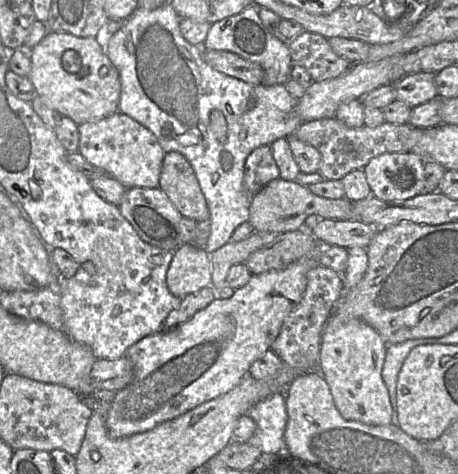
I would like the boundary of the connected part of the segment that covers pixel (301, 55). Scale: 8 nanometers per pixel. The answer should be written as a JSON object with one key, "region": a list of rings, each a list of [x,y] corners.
{"region":[[[304,30],[288,42],[292,64],[304,67],[313,81],[323,81],[346,73],[354,63],[338,56],[328,39]]]}

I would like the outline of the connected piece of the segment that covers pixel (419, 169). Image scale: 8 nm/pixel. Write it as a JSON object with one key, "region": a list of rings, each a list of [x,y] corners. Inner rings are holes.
{"region":[[[414,152],[383,153],[363,168],[372,194],[383,200],[405,200],[424,193],[424,160]]]}

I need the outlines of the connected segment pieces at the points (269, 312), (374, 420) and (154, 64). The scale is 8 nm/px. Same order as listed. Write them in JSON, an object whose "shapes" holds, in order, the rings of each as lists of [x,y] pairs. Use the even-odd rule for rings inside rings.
{"shapes":[[[[318,241],[313,250],[286,268],[252,275],[248,283],[237,288],[230,298],[215,298],[185,323],[173,329],[161,329],[130,346],[124,356],[132,364],[133,378],[125,388],[116,392],[111,403],[106,421],[109,434],[113,438],[123,438],[151,430],[237,386],[249,375],[252,363],[271,349],[285,318],[301,301],[307,285],[307,273],[319,265],[322,247],[323,244]]],[[[358,318],[350,319],[333,332],[324,332],[323,328],[318,370],[326,380],[334,403],[344,419],[373,426],[391,424],[392,406],[382,378],[386,351],[387,344],[380,334],[371,325]]],[[[170,2],[154,10],[138,7],[125,20],[123,26],[109,37],[107,56],[120,76],[119,111],[148,128],[165,153],[180,152],[191,164],[210,212],[210,235],[203,249],[209,254],[213,253],[229,242],[234,230],[249,219],[253,195],[248,193],[243,183],[246,158],[254,149],[264,145],[270,146],[278,138],[288,137],[294,133],[302,123],[294,114],[298,99],[282,84],[272,86],[250,84],[208,65],[202,57],[202,47],[189,43],[183,37],[180,30],[180,16]],[[250,96],[255,96],[256,105],[248,109]],[[214,109],[222,111],[226,118],[225,141],[219,141],[210,129],[209,117]],[[222,152],[230,153],[233,158],[228,171],[224,171],[220,163]]]]}

